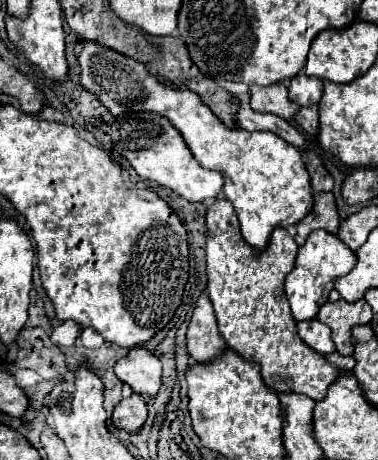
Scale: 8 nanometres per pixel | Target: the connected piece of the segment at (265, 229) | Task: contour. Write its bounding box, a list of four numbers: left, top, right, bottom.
[80,41,312,249]

